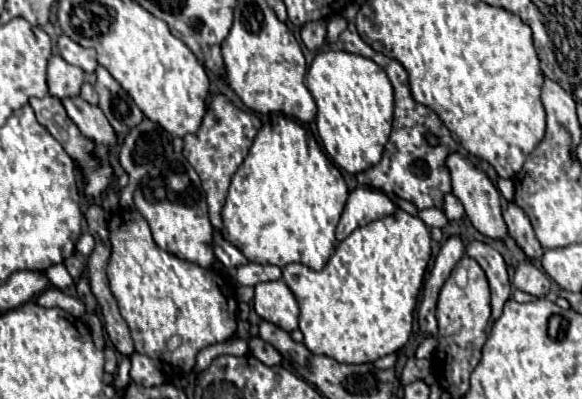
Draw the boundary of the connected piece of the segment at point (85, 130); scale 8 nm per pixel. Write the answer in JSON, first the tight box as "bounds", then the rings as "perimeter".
{"bounds":[63,97,117,145],"perimeter":[[[81,97],[63,99],[63,105],[65,105],[69,117],[75,121],[75,125],[81,129],[81,133],[85,137],[93,139],[95,143],[103,143],[103,145],[115,145],[117,143],[115,129],[109,125],[107,117],[101,113],[99,107],[89,105]]]}

